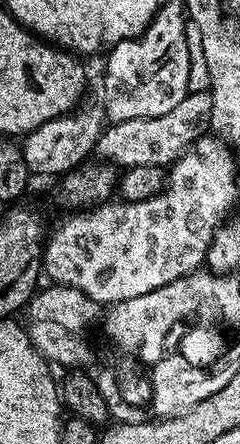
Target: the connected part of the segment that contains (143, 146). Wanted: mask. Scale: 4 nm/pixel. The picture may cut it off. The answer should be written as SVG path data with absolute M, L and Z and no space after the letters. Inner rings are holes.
M189 92L189 94L178 103L177 107L166 112L165 115L148 117L146 120L132 119L109 124L98 140L96 148L97 154L103 160L109 160L113 164L126 169L140 165L154 165L162 168L171 166L172 162L176 161L184 150L189 148L199 138L200 131L198 131L198 121L202 120L203 122L205 118L209 116L211 103L212 97L209 92Z

